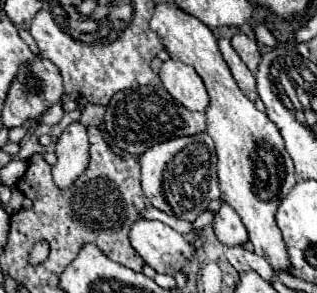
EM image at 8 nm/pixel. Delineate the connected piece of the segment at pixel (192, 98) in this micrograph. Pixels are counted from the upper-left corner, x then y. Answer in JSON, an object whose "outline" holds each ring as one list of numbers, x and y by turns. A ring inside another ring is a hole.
{"outline":[[169,59,163,63,159,77,165,89,189,111,205,111,209,107,209,95,203,79,191,65,183,61]]}

